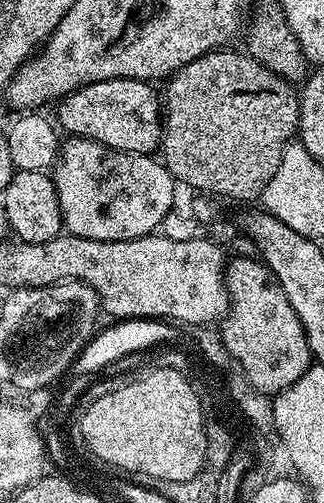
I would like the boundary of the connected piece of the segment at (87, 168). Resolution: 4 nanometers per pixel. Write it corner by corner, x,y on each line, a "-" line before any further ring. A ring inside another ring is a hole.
70,135
61,142
52,176
62,223
72,237
97,241
148,237
174,205
176,182
157,156
107,149
87,137

